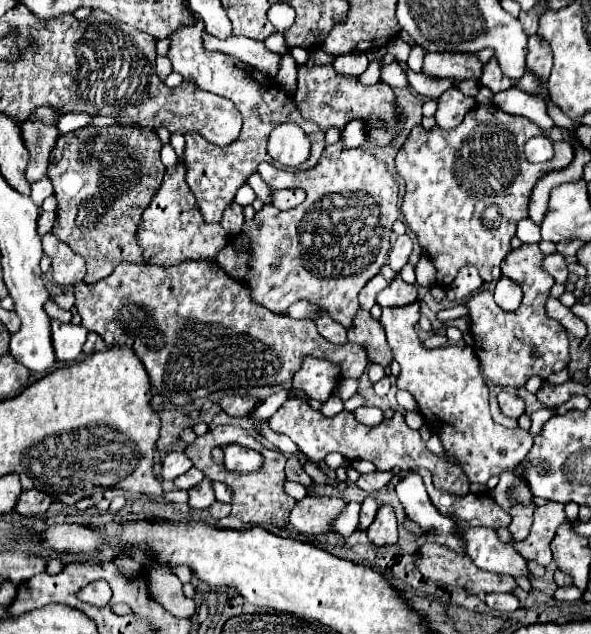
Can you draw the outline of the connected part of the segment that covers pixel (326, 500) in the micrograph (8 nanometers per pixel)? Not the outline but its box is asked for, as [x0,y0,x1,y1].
[291,495,347,535]

